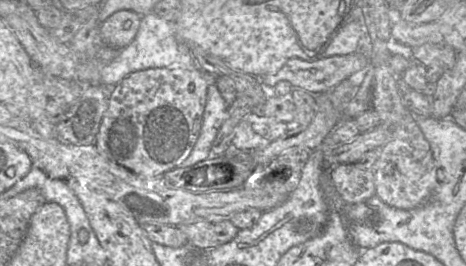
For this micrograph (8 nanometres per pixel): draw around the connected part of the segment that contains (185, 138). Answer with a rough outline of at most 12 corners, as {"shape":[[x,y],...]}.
{"shape":[[152,68],[114,87],[94,146],[145,177],[180,167],[209,76]]}

